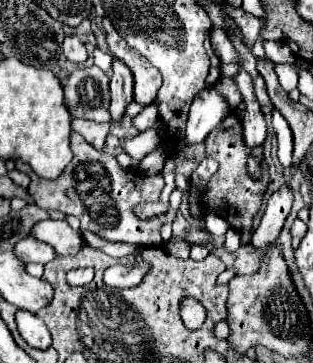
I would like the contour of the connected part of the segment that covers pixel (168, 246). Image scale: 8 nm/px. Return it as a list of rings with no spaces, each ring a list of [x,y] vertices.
[[[172,237],[165,245],[164,249],[171,255],[188,259],[190,256],[191,244],[184,238]]]

